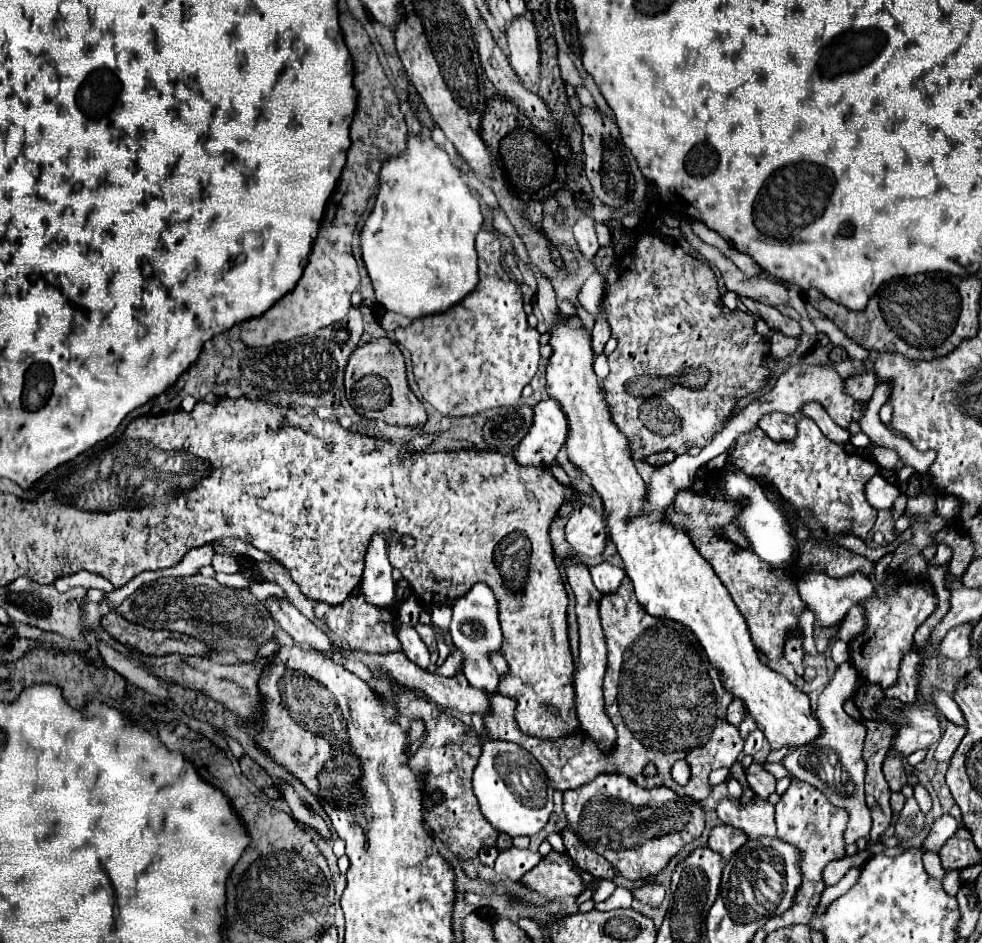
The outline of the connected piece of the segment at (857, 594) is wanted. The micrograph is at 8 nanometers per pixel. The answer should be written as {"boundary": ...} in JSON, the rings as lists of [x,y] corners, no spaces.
{"boundary":[[[807,573],[805,579],[801,579],[797,587],[799,587],[799,595],[805,601],[807,609],[815,613],[815,627],[821,627],[821,629],[839,625],[853,605],[861,603],[875,591],[873,581],[863,573],[853,573],[847,577],[839,577],[839,579],[829,577],[825,573]]]}

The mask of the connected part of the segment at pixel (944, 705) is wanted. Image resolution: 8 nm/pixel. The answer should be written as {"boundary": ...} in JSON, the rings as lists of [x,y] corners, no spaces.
{"boundary":[[[933,689],[931,697],[933,697],[933,703],[941,709],[941,713],[943,713],[949,721],[953,721],[953,723],[957,723],[957,725],[965,725],[963,713],[961,713],[961,709],[957,707],[957,703],[953,701],[953,697],[949,697],[949,693],[945,693],[943,689]]]}

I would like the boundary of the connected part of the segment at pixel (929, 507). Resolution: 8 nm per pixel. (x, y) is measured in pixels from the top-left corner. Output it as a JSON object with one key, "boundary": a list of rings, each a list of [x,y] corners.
{"boundary":[[[922,491],[916,497],[910,497],[908,499],[907,507],[905,509],[905,515],[925,515],[930,516],[936,511],[936,496],[927,494]]]}

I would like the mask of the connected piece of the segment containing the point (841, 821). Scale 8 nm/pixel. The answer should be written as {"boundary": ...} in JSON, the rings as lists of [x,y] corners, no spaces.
{"boundary":[[[799,779],[791,781],[789,789],[781,795],[775,809],[777,809],[777,815],[775,815],[777,837],[785,839],[785,843],[789,843],[789,845],[797,847],[797,851],[801,851],[803,883],[801,883],[801,891],[797,891],[797,899],[793,899],[793,907],[789,911],[785,911],[785,915],[769,919],[769,923],[775,923],[775,927],[787,927],[787,925],[795,925],[795,923],[805,925],[805,923],[811,923],[813,909],[817,907],[819,897],[825,889],[825,883],[821,877],[825,865],[833,859],[845,857],[843,831],[847,827],[849,813],[831,805],[821,791],[817,791],[815,787],[811,787],[809,783],[803,783]]]}

